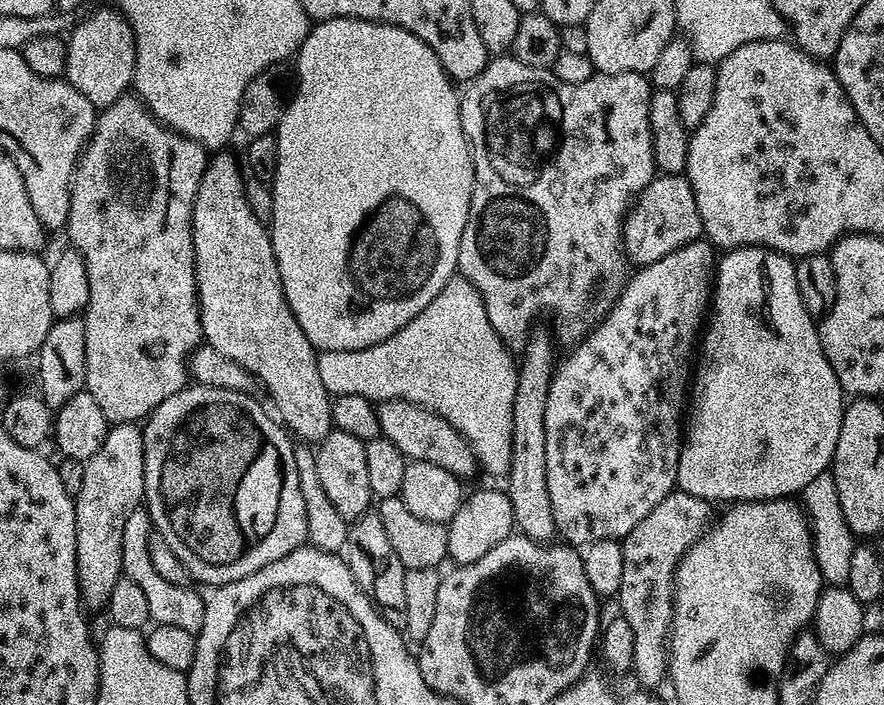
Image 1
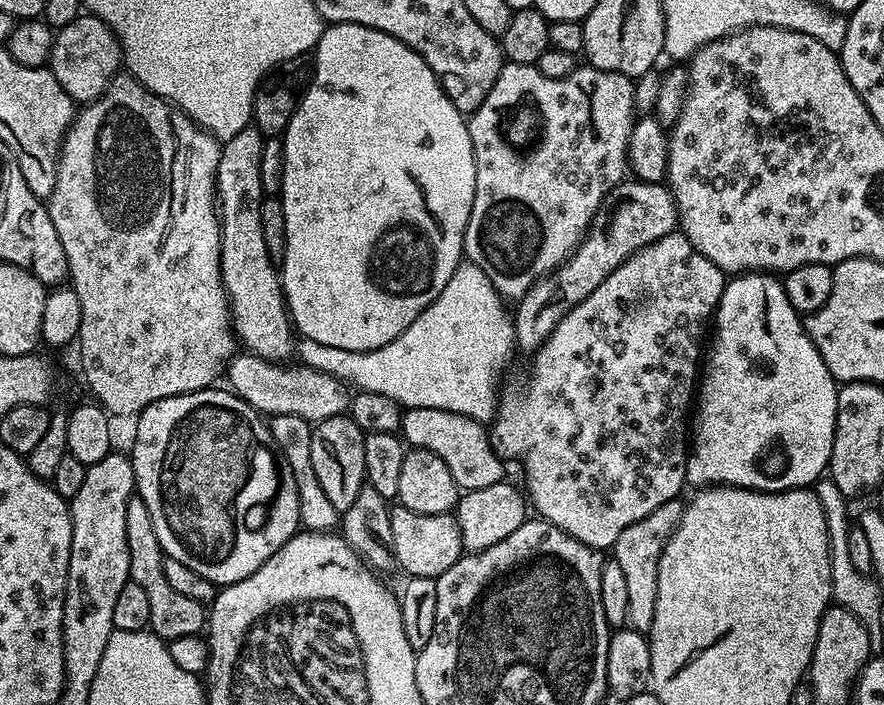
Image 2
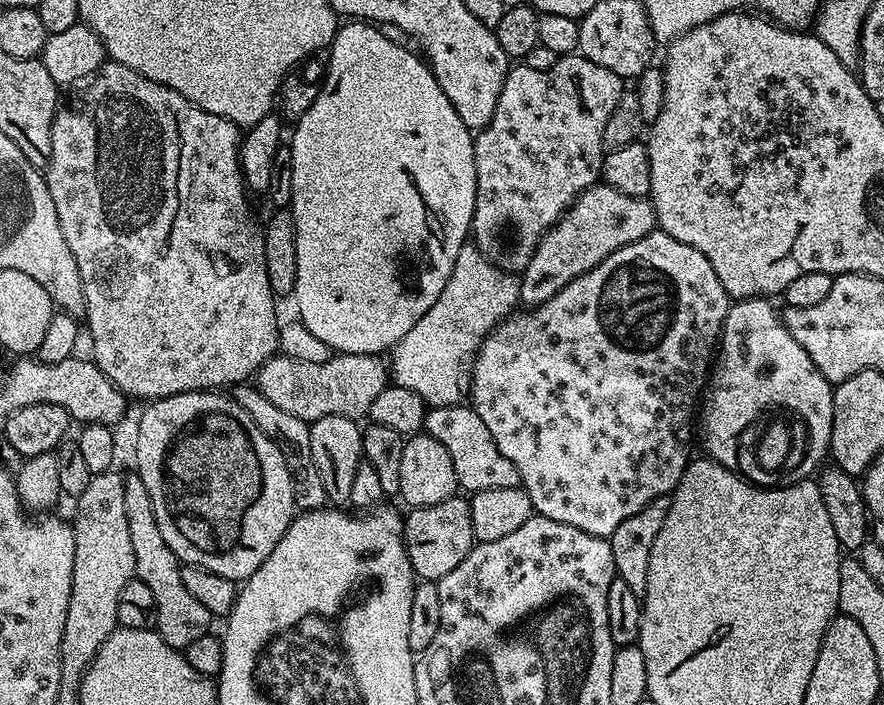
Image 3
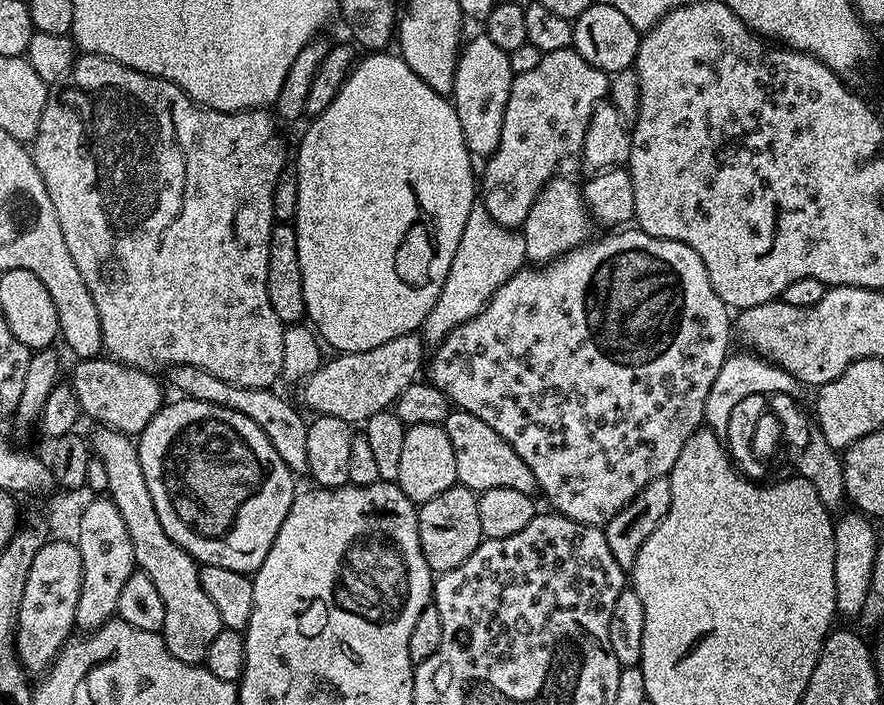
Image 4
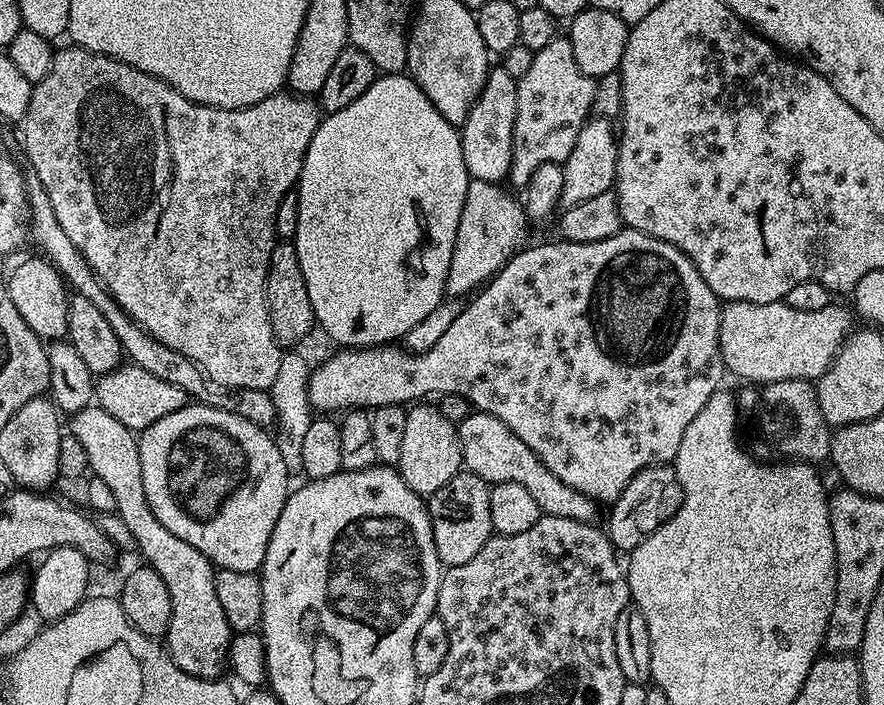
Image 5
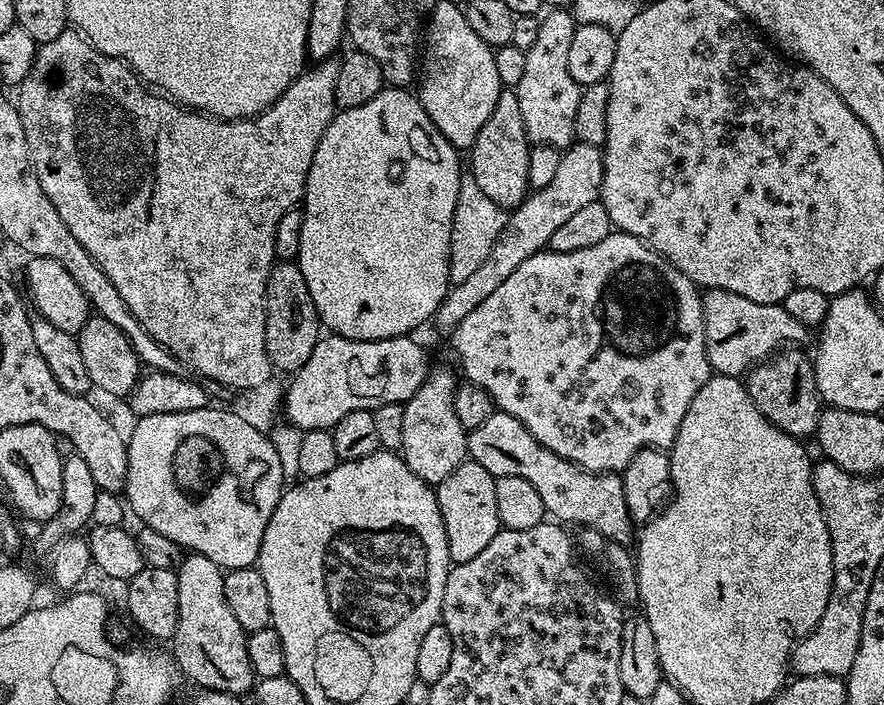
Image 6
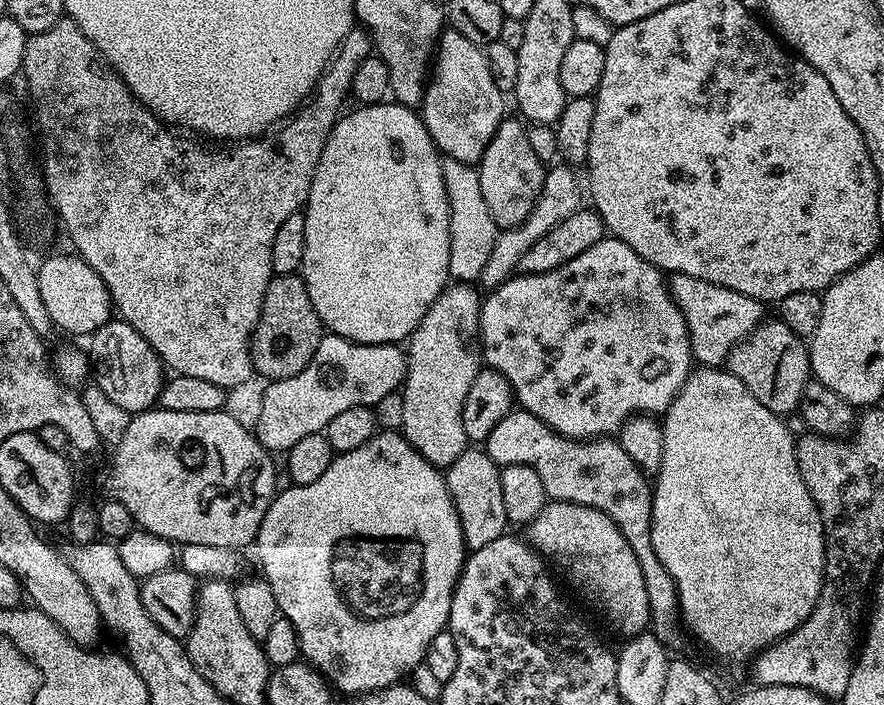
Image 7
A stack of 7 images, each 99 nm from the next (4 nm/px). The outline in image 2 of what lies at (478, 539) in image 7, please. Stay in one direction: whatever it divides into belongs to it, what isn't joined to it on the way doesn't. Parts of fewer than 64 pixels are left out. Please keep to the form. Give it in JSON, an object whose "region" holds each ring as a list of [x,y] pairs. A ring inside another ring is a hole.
{"region":[[[399,506],[392,508],[390,518],[390,534],[392,535],[392,555],[398,568],[408,572],[409,577],[430,578],[446,574],[450,566],[461,563],[465,555],[462,546],[462,530],[458,526],[455,515],[418,514],[409,508]]]}

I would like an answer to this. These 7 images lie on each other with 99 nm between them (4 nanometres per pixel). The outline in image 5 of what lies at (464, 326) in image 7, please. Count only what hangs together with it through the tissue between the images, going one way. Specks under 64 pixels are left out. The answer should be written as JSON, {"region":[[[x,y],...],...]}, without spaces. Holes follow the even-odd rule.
{"region":[[[420,402],[408,408],[406,431],[402,441],[402,454],[398,471],[401,478],[422,497],[433,496],[450,478],[462,471],[464,459],[460,449],[460,433],[457,425],[451,424],[432,402]]]}

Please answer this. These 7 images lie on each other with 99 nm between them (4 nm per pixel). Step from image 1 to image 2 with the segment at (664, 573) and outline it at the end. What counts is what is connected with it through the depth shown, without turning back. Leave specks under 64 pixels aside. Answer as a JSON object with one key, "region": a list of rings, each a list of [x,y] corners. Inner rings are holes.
{"region":[[[677,498],[670,502],[662,502],[642,522],[634,522],[634,526],[626,526],[622,534],[618,534],[618,542],[614,546],[614,559],[618,562],[622,574],[626,577],[626,587],[630,606],[628,607],[628,624],[639,632],[647,633],[654,622],[654,602],[658,598],[658,562],[662,558],[662,550],[672,537],[672,531],[684,513],[685,501]]]}

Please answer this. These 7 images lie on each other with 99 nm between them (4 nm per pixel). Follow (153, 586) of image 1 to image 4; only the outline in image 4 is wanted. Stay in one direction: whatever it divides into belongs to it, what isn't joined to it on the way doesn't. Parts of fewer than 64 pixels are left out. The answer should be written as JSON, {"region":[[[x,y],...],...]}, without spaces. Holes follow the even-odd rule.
{"region":[[[97,427],[96,433],[90,436],[90,448],[95,459],[102,462],[102,467],[106,469],[106,482],[108,499],[118,506],[118,514],[122,514],[122,522],[126,522],[126,534],[130,534],[130,546],[134,546],[134,558],[136,568],[144,572],[154,582],[154,587],[158,589],[158,595],[162,597],[162,606],[166,606],[166,618],[162,635],[170,654],[176,660],[181,660],[187,664],[200,664],[206,658],[206,650],[210,650],[210,642],[218,638],[222,630],[218,609],[214,602],[210,602],[210,597],[206,595],[206,590],[202,590],[200,581],[200,564],[182,546],[178,546],[162,530],[162,522],[158,522],[158,510],[154,510],[154,498],[150,498],[150,486],[146,486],[146,474],[142,474],[142,462],[140,461],[140,450],[137,441],[128,436],[125,432],[119,432],[113,428]]]}

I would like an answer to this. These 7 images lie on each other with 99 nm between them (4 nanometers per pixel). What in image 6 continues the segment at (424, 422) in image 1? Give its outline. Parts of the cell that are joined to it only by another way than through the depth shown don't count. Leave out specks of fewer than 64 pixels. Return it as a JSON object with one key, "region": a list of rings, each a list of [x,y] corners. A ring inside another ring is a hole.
{"region":[[[493,410],[486,418],[486,422],[482,422],[482,426],[468,432],[468,455],[471,460],[478,462],[478,466],[490,470],[490,474],[494,477],[526,478],[526,482],[532,483],[534,490],[538,490],[545,513],[553,521],[564,526],[581,524],[579,526],[581,529],[602,534],[605,540],[614,544],[628,546],[633,543],[634,522],[626,506],[623,475],[614,472],[587,472],[586,469],[579,468],[566,458],[558,458],[558,454],[554,454],[554,450],[546,450],[546,446],[542,446],[542,442],[538,442],[534,434],[530,434],[526,426],[522,426],[522,422],[518,422],[518,418],[499,410]]]}

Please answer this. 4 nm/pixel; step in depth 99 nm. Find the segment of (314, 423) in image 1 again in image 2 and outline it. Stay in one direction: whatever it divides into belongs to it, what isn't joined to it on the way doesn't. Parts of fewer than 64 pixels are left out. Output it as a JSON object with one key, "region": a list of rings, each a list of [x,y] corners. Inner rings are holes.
{"region":[[[254,126],[238,130],[234,138],[223,141],[216,171],[216,203],[220,217],[220,273],[224,289],[228,292],[228,306],[232,310],[232,330],[236,339],[249,353],[262,360],[284,362],[294,352],[294,325],[284,303],[284,285],[280,282],[277,261],[266,250],[262,238],[262,202],[266,193],[262,186],[262,146],[266,137]]]}

